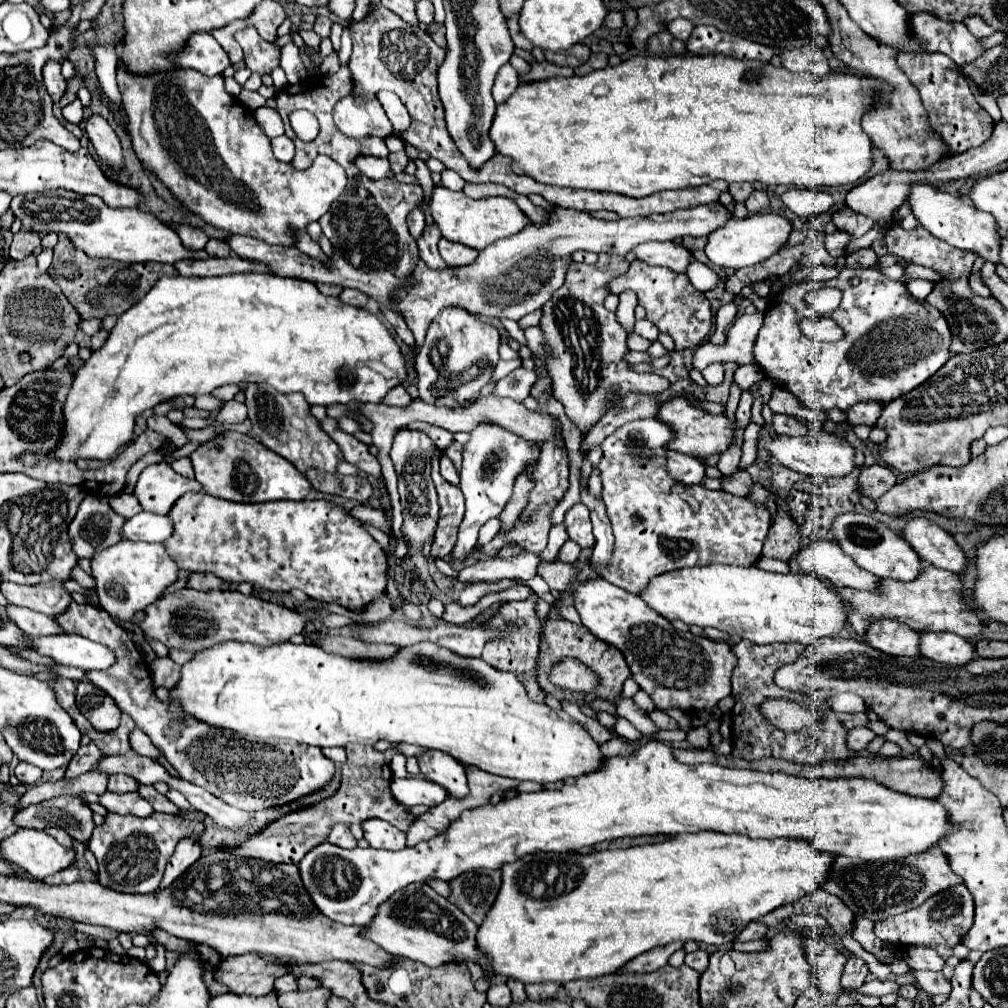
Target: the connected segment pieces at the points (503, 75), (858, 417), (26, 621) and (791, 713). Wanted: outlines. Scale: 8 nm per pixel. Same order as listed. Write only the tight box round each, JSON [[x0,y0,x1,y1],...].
[[492,63,518,105],[848,401,884,427],[8,607,62,635],[762,699,816,731]]

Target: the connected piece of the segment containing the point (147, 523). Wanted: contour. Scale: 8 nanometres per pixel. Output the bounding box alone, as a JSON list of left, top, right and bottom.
[124,511,174,541]

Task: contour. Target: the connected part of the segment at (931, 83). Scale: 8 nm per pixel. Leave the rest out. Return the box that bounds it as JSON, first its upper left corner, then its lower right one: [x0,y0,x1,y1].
[896,51,994,155]

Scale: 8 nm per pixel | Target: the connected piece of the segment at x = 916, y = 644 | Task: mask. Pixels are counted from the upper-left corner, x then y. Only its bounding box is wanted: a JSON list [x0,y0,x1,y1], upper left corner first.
[866,621,920,657]

